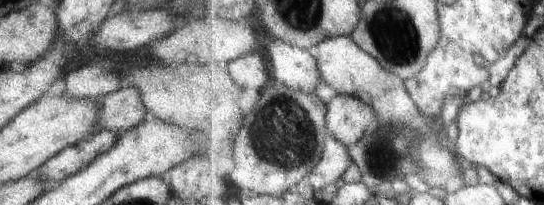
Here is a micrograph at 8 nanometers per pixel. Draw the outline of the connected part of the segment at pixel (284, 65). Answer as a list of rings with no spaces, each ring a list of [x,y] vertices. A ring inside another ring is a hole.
[[[272,38],[271,44],[266,45],[274,75],[279,81],[307,94],[317,94],[322,72],[315,51],[293,46],[277,38]]]

